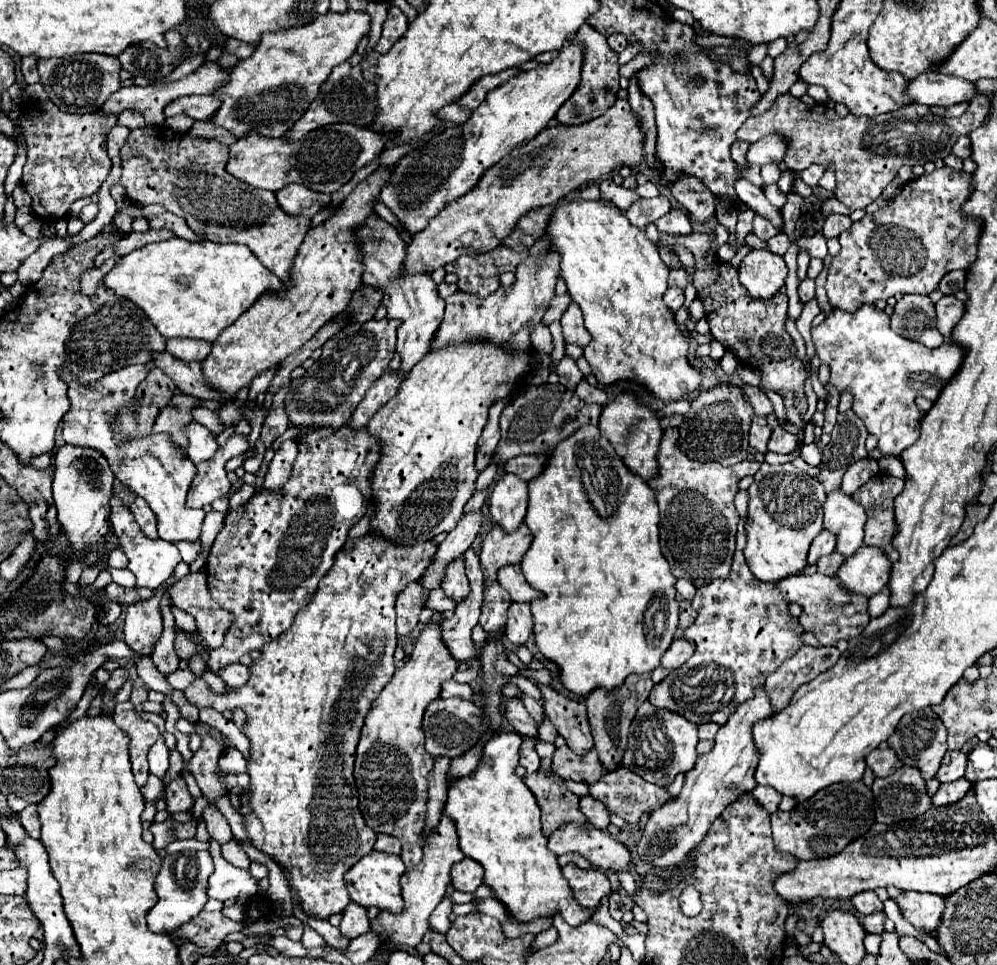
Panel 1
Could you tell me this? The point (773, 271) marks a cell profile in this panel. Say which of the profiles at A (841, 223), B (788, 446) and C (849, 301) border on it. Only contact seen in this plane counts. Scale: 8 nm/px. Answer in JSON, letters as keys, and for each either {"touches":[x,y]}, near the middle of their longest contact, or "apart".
{"A":"apart","B":"apart","C":"apart"}

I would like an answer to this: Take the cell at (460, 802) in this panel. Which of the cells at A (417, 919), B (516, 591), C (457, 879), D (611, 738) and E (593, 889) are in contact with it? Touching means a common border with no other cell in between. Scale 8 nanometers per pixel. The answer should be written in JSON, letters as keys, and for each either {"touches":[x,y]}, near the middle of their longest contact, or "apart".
{"A":{"touches":[456,832]},"B":"apart","C":{"touches":[479,865]},"D":"apart","E":{"touches":[573,892]}}

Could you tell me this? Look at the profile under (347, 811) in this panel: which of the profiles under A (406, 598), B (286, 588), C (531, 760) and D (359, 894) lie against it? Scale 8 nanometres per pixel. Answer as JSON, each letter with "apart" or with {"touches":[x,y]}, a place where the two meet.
{"A":{"touches":[395,604]},"B":{"touches":[286,629]},"C":"apart","D":{"touches":[350,869]}}

